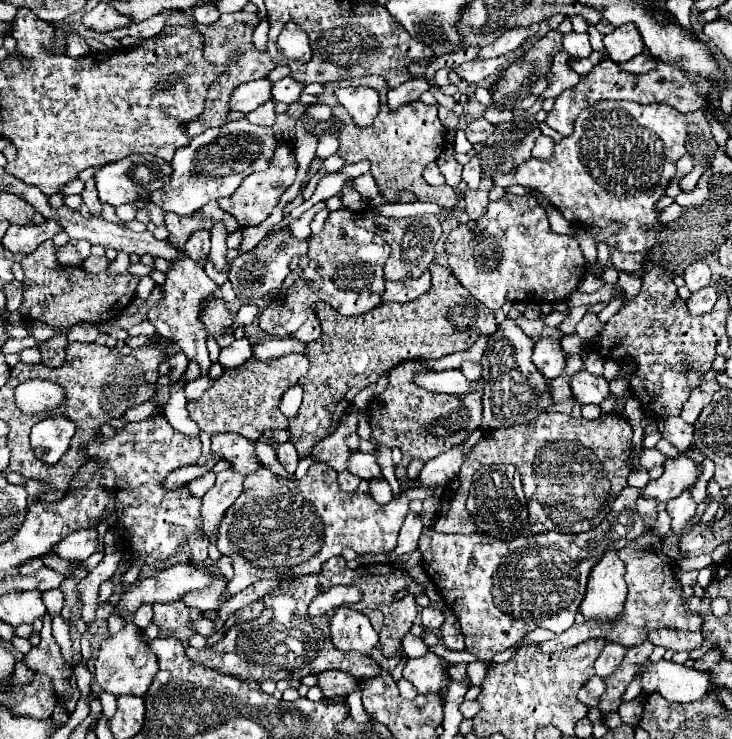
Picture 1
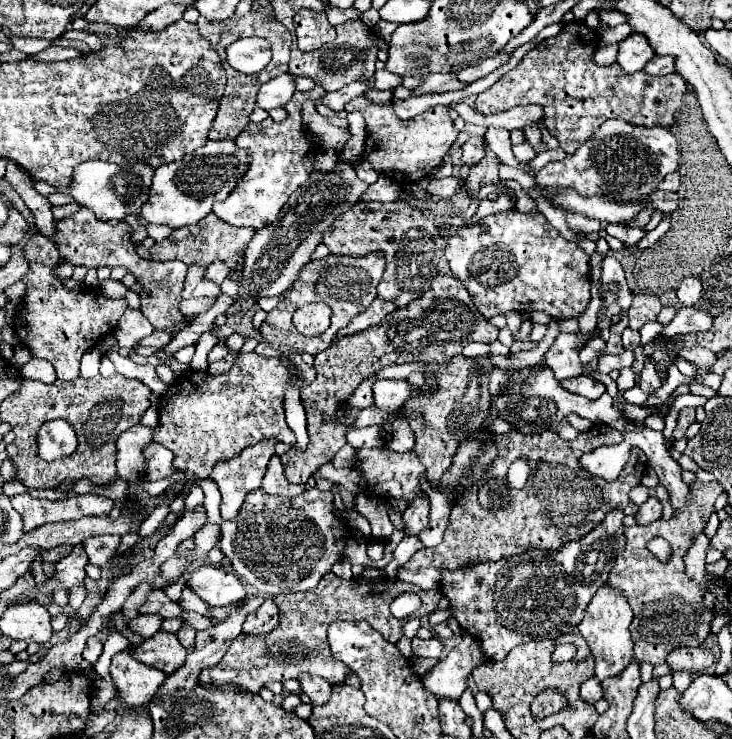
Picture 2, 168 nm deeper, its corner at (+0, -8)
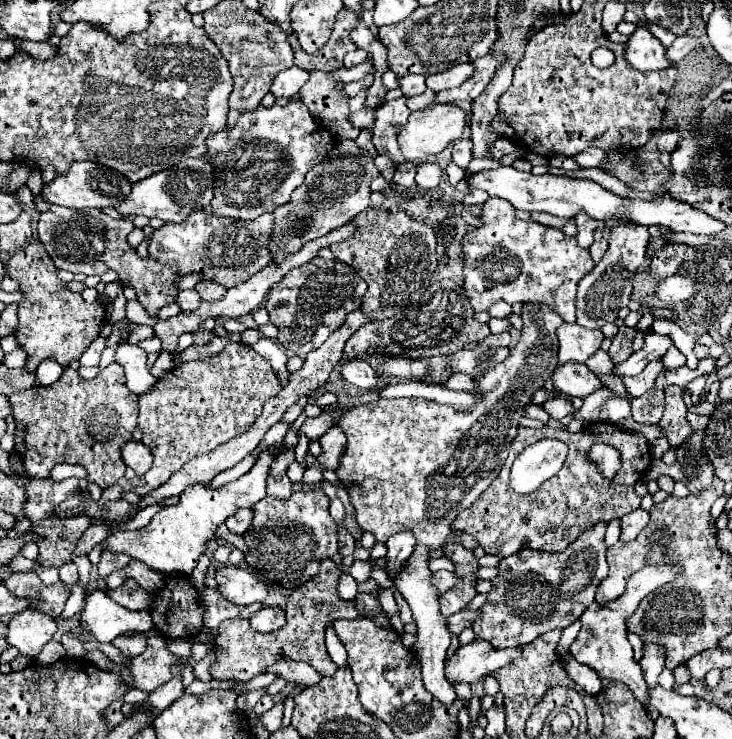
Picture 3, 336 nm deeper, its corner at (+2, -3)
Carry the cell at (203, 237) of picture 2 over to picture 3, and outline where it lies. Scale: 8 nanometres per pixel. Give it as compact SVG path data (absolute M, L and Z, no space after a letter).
M193 211L185 223L165 223L153 231L149 239L149 255L159 263L177 267L177 273L199 273L205 281L215 281L229 287L245 283L271 263L269 239L273 237L273 213L265 213L253 221L217 217L207 211Z

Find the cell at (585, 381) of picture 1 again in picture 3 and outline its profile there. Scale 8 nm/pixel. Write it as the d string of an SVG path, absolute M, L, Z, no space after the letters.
M563 363L555 369L551 379L553 379L555 391L567 397L579 397L579 399L603 387L601 381L591 373L591 369L585 363Z

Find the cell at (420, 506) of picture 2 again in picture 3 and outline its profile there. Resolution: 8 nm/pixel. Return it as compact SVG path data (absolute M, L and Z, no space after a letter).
M401 531L401 533L395 533L389 537L387 541L387 563L385 563L385 569L389 575L395 575L403 565L405 561L409 559L409 555L413 553L413 547L415 547L415 537L409 535L409 531Z

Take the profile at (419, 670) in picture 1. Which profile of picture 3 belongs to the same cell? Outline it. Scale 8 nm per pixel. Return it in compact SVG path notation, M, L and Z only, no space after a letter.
M473 641L465 647L459 647L457 653L447 661L445 675L451 683L475 683L489 677L499 667L509 665L521 655L521 649L501 649L497 651L491 643Z

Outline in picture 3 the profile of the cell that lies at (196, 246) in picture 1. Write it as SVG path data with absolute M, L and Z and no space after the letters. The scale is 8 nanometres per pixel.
M195 289L181 291L177 295L177 305L181 307L181 311L197 311L197 305L201 305L201 297Z

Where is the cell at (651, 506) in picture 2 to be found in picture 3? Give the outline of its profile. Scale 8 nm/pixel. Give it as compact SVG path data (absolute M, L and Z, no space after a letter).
M635 509L635 511L627 513L625 517L621 517L621 537L619 537L619 541L623 541L623 543L633 541L643 531L643 527L647 523L649 523L649 513L647 511Z

